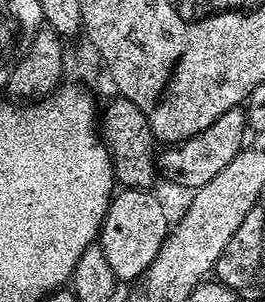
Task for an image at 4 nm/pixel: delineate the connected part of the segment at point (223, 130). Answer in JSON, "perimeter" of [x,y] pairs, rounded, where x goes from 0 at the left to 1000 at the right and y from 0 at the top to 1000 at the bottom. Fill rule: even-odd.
{"perimeter":[[[909,354],[857,361],[826,401],[781,414],[736,454],[721,454],[687,474],[657,474],[626,483],[600,513],[600,566],[611,583],[623,579],[668,619],[713,619],[740,626],[781,613],[796,586],[815,586],[834,563],[857,560],[872,533],[928,483],[925,434],[932,437],[932,381]]]}

